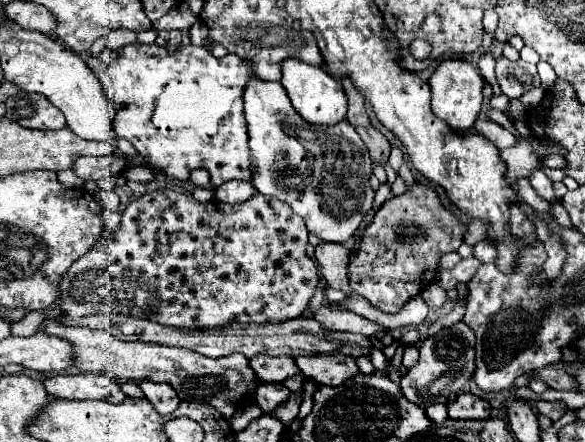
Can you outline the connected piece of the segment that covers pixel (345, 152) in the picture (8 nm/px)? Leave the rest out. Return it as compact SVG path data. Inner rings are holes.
M252 79L246 85L244 115L254 155L252 183L254 187L262 187L258 193L286 201L294 213L304 217L308 231L322 241L348 241L356 233L362 217L372 209L376 195L370 187L370 151L356 129L348 121L332 127L308 125L292 109L282 85L262 79ZM310 185L312 191L302 191L302 187Z

